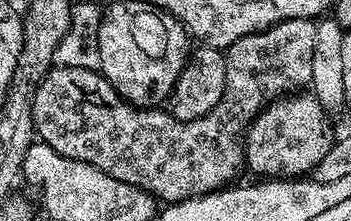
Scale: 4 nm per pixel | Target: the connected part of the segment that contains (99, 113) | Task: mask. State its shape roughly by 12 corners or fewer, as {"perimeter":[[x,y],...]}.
{"perimeter":[[313,20],[226,49],[202,117],[128,102],[53,66],[32,125],[47,150],[165,204],[245,170],[260,112],[311,84]]}

